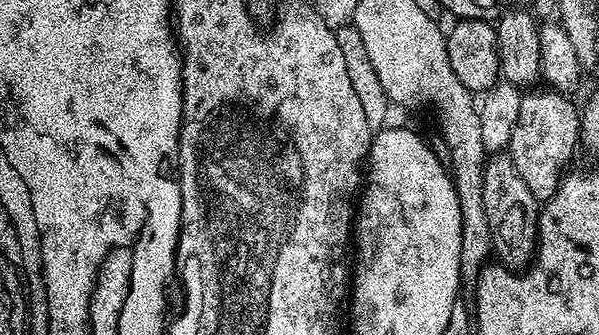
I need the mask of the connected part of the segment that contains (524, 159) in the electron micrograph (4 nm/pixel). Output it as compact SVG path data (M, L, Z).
M529 91L522 96L519 119L515 123L515 131L511 131L507 155L515 163L515 171L523 175L523 183L527 183L531 195L544 203L561 184L566 172L565 164L573 148L578 148L581 118L578 106L573 106L566 94L556 91L533 92L537 91Z

